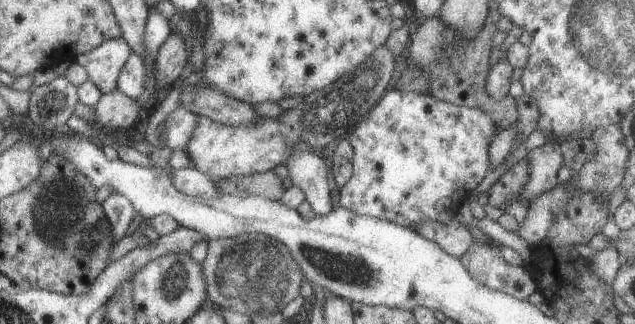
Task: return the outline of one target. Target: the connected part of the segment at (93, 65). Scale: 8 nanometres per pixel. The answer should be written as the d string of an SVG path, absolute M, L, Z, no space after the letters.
M118 37L105 40L90 52L75 56L72 62L85 70L88 82L93 84L97 91L101 94L109 93L116 88L119 70L130 52L129 46Z

